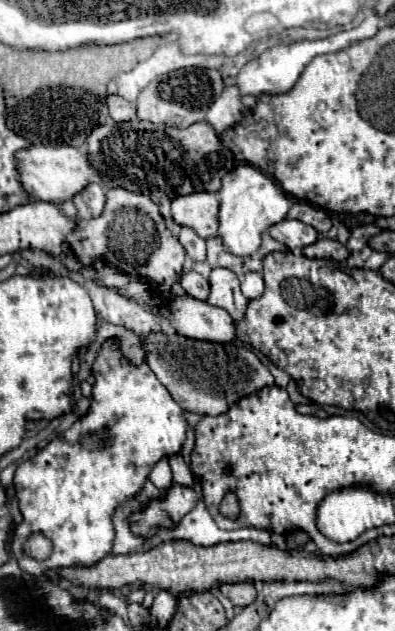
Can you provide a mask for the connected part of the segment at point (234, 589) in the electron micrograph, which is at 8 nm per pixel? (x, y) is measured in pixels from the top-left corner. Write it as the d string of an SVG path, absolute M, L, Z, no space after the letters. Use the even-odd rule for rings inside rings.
M237 582L237 584L221 584L219 586L221 594L227 596L235 606L249 606L257 598L257 590L253 582Z

